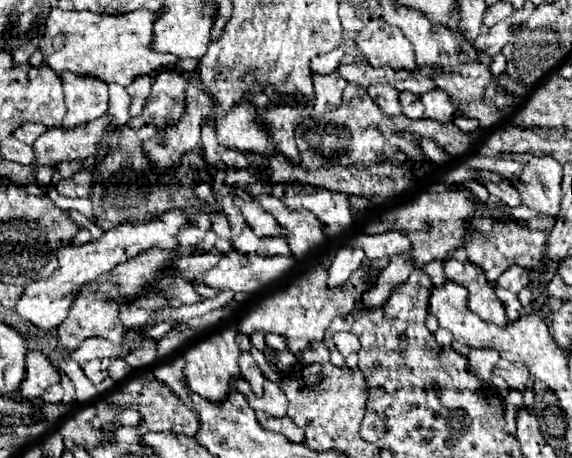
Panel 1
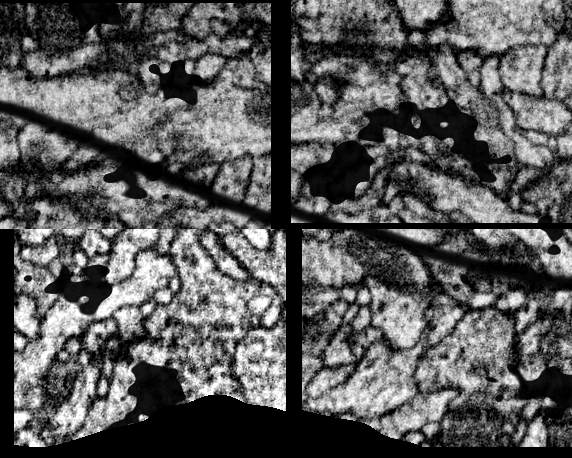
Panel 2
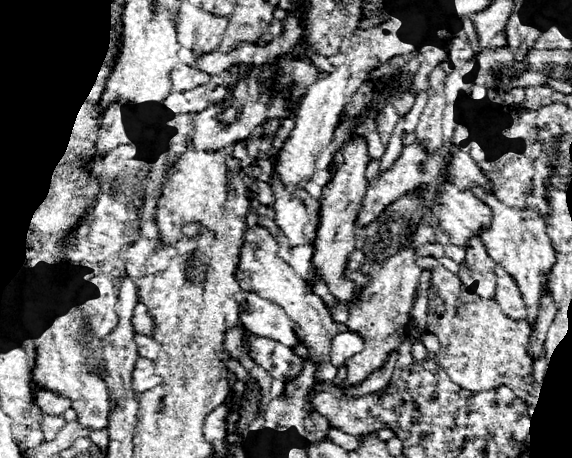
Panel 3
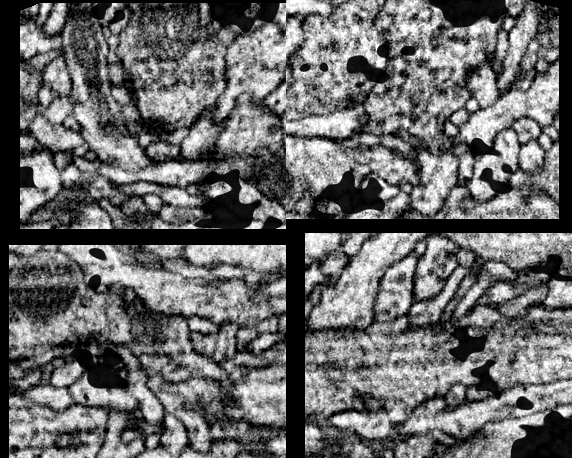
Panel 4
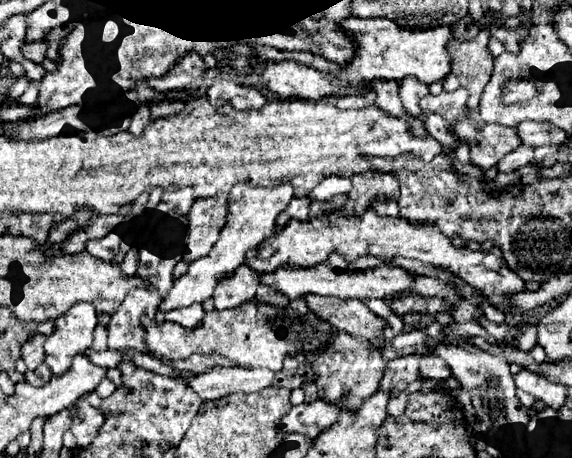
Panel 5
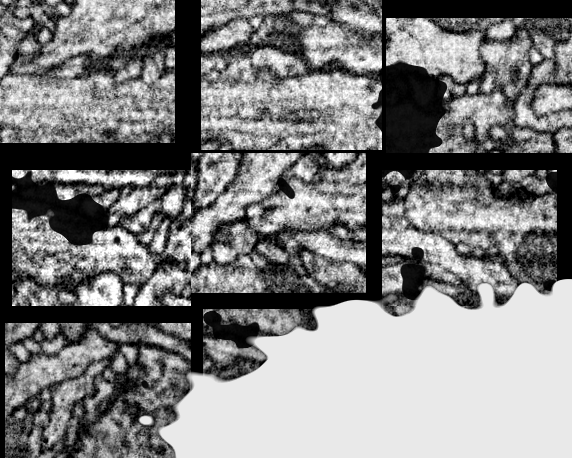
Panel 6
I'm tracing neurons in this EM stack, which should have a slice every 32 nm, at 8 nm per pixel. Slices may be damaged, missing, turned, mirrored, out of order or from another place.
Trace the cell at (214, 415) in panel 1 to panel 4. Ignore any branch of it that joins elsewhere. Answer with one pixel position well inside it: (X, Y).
(254, 63)

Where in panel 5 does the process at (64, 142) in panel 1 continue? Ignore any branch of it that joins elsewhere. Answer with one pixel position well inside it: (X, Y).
(488, 144)

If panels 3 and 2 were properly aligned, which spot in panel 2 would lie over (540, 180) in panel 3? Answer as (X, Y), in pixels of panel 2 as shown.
(449, 388)

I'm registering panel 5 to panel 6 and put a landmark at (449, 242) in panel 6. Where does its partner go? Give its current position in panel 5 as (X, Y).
(446, 240)

